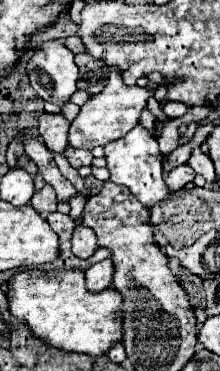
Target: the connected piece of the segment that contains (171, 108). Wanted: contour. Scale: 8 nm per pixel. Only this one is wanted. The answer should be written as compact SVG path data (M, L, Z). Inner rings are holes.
M168 101L168 103L162 105L162 111L164 111L164 115L166 115L168 119L174 119L174 117L182 117L182 115L188 111L188 107L186 107L184 103Z

